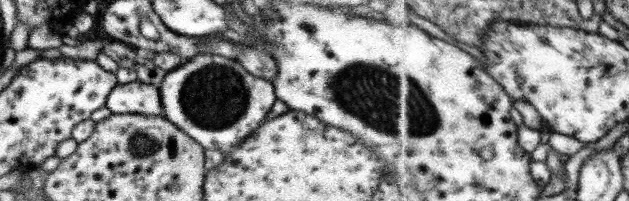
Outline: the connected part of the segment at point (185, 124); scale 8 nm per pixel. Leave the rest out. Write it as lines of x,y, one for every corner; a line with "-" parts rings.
200,53
167,72
158,87
163,116
205,150
232,151
264,119
277,97
271,81
256,77
234,59

